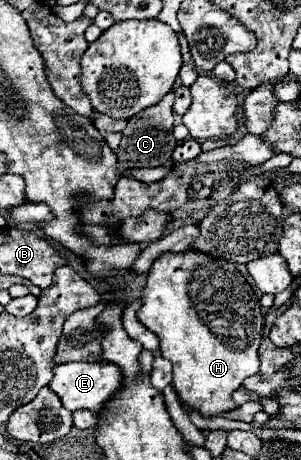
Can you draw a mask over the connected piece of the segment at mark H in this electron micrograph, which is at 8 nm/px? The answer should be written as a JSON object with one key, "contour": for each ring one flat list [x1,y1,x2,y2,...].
{"contour":[[196,249,182,253,162,253,152,263,138,301,142,301,136,313,138,321,158,335,162,357,170,359,174,365,172,385,180,401,190,409,198,409,202,415,218,415,222,411,236,409,236,403,230,395,242,385,246,377,258,371,258,345,262,339,260,301,236,265,232,261,214,259,212,255]]}

